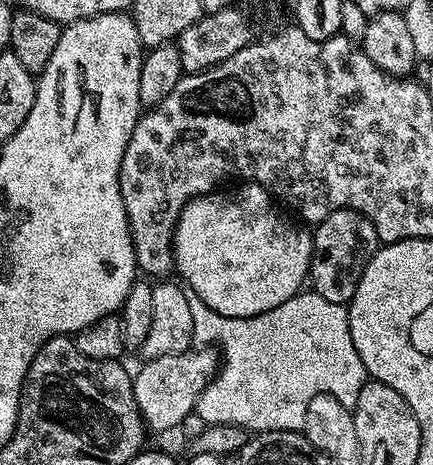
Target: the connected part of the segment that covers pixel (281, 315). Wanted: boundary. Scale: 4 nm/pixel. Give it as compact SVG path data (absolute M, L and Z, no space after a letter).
M185 288L185 293L187 294L189 309L191 309L191 318L195 322L195 330L193 331L194 341L201 346L216 346L219 349L217 374L209 381L208 386L203 390L203 394L199 394L195 409L195 414L199 418L203 418L203 422L207 426L211 424L231 424L233 427L242 429L249 434L300 432L305 426L307 406L311 402L311 398L315 398L316 396L334 396L343 407L350 410L353 409L355 402L359 398L359 390L363 390L363 386L365 385L367 373L363 366L363 358L359 358L359 350L355 350L355 342L351 342L351 322L349 321L349 309L346 305L327 302L327 298L323 298L318 292L302 290L287 302L283 302L283 306L275 306L275 310L267 310L263 314L252 316L251 318L231 318L230 316L224 316L215 310L211 310L211 306L207 306L207 302L203 302L203 298L199 298L199 294L195 294L195 290Z

